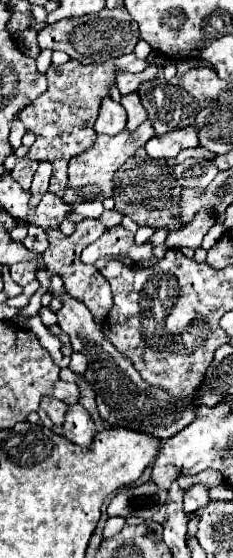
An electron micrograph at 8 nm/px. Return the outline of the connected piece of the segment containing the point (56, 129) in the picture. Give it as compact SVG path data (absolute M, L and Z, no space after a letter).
M133 53L107 59L105 63L93 63L83 65L79 61L67 61L59 67L47 69L47 81L49 89L39 95L33 103L25 105L19 111L19 121L25 125L27 131L35 133L35 143L29 149L29 159L35 161L51 161L53 163L53 175L49 191L57 197L63 197L65 185L67 185L67 163L71 157L85 153L89 147L93 147L97 133L93 129L95 119L99 115L99 107L103 97L109 95L109 89L115 85L115 79L119 71L123 73L139 73L147 67L147 61L137 59Z

